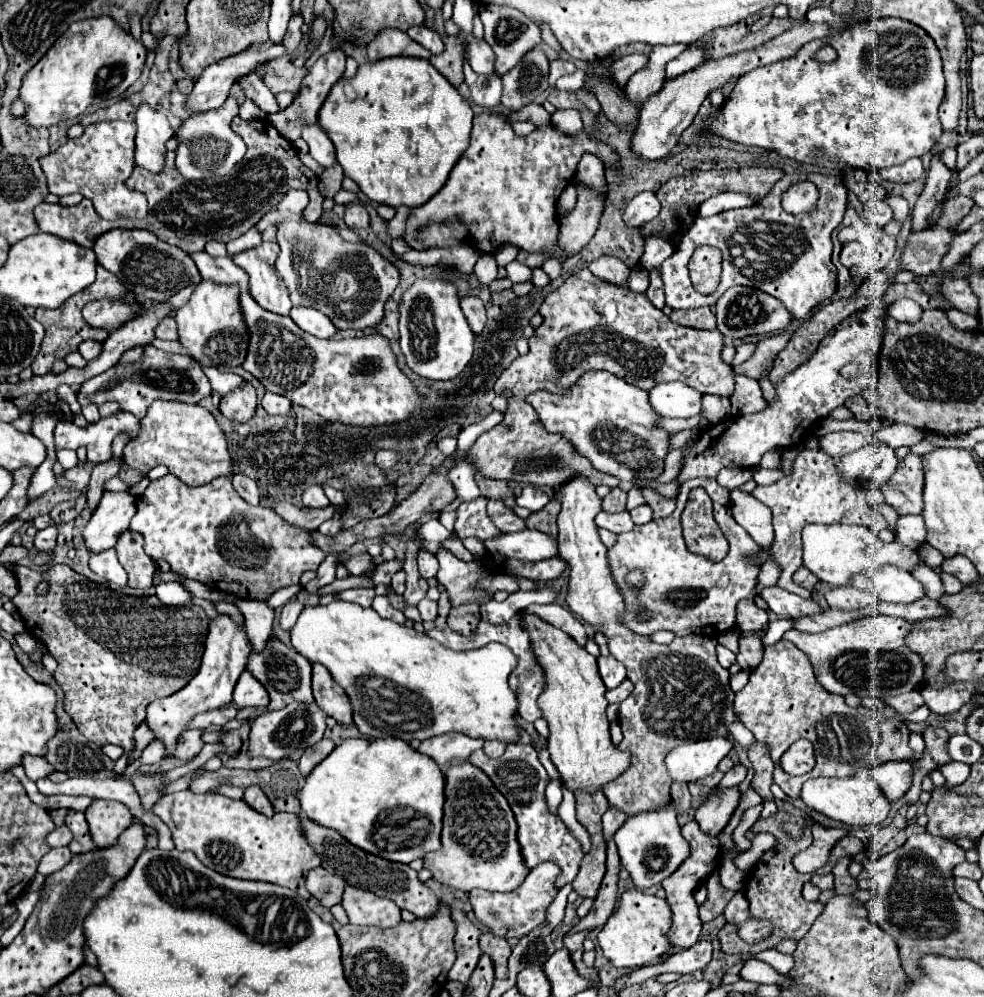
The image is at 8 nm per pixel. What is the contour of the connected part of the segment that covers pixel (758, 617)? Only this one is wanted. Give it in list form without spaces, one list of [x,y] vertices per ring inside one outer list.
[[[752,599],[740,601],[740,605],[736,607],[736,627],[742,633],[758,633],[766,625],[768,625],[768,615],[764,609],[758,609]]]

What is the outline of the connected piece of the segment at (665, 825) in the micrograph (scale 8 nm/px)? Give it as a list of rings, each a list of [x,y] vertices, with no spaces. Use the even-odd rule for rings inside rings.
[[[664,807],[660,811],[646,811],[646,813],[632,815],[616,831],[614,841],[618,845],[622,867],[630,873],[630,879],[638,889],[650,889],[662,883],[690,855],[690,845],[680,833],[674,807]]]

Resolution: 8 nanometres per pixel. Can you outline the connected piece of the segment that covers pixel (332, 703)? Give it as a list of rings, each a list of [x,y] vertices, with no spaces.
[[[320,663],[312,665],[312,689],[316,705],[330,717],[334,717],[342,725],[352,723],[352,705],[344,689],[332,679],[328,669]]]

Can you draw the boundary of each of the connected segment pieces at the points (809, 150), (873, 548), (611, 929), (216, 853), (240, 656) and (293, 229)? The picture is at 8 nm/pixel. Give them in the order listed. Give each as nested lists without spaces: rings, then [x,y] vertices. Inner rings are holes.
[[[880,19],[856,23],[828,41],[810,41],[794,57],[742,75],[732,89],[730,99],[726,99],[712,117],[706,117],[704,123],[712,135],[720,135],[722,139],[740,145],[776,151],[778,155],[800,163],[830,167],[836,171],[842,171],[844,167],[880,171],[900,165],[910,157],[922,157],[936,145],[942,135],[938,119],[942,99],[944,73],[934,41],[924,33],[924,29],[910,21]],[[822,45],[832,45],[836,49],[838,59],[834,63],[822,65],[812,59]]]
[[[806,525],[802,529],[804,541],[804,567],[808,567],[820,581],[830,583],[832,587],[852,585],[852,579],[860,573],[880,569],[882,565],[894,565],[902,571],[912,573],[914,567],[924,565],[920,553],[902,545],[900,541],[884,543],[868,527],[862,525]]]
[[[628,889],[628,891],[624,891],[614,915],[602,927],[602,931],[598,935],[598,943],[602,947],[604,957],[614,967],[636,969],[636,967],[650,965],[652,961],[660,959],[668,951],[670,927],[672,927],[672,911],[670,911],[670,905],[666,899],[642,893],[638,889]]]
[[[188,789],[160,797],[152,811],[172,831],[178,851],[192,851],[204,865],[222,875],[266,881],[298,891],[302,887],[300,881],[306,879],[308,871],[322,865],[322,859],[308,843],[296,813],[264,817],[254,809],[248,809],[244,801],[232,801],[230,797],[210,791],[196,795]]]
[[[218,613],[210,621],[198,675],[184,689],[180,689],[178,693],[170,695],[170,697],[164,697],[164,699],[156,699],[148,705],[146,723],[156,733],[156,739],[166,743],[168,757],[172,757],[174,747],[176,747],[176,739],[180,737],[180,733],[184,731],[184,727],[188,725],[188,721],[196,713],[220,709],[220,707],[226,707],[232,701],[232,691],[236,687],[238,677],[246,669],[250,651],[252,651],[252,645],[250,645],[250,639],[248,639],[246,631],[244,631],[244,625],[236,625],[228,613]]]
[[[290,189],[282,201],[264,217],[278,229],[280,255],[276,269],[284,277],[294,305],[312,307],[328,315],[336,329],[372,329],[384,317],[384,303],[398,285],[396,267],[364,243],[348,243],[334,231],[334,243],[326,243],[322,227],[308,223],[302,213],[308,205],[308,193]]]

